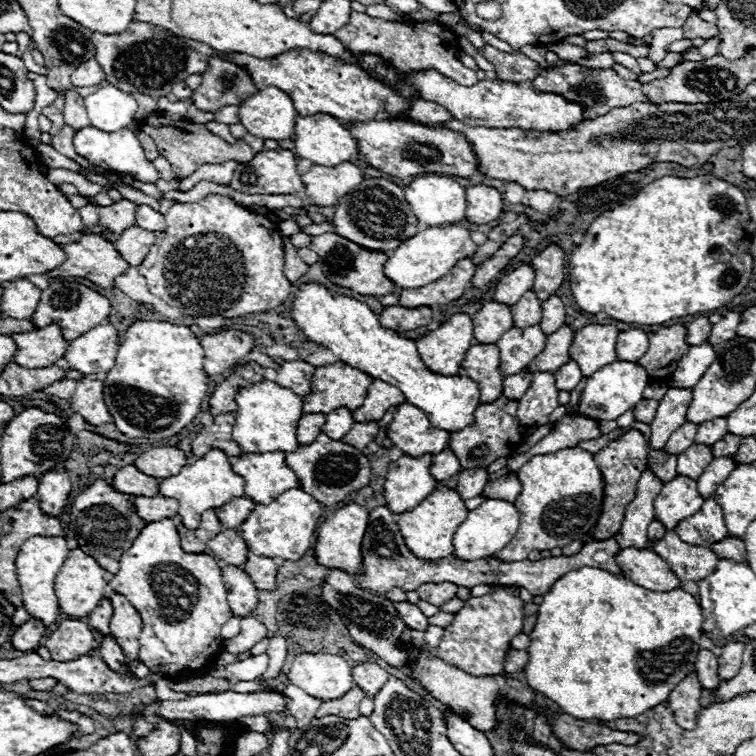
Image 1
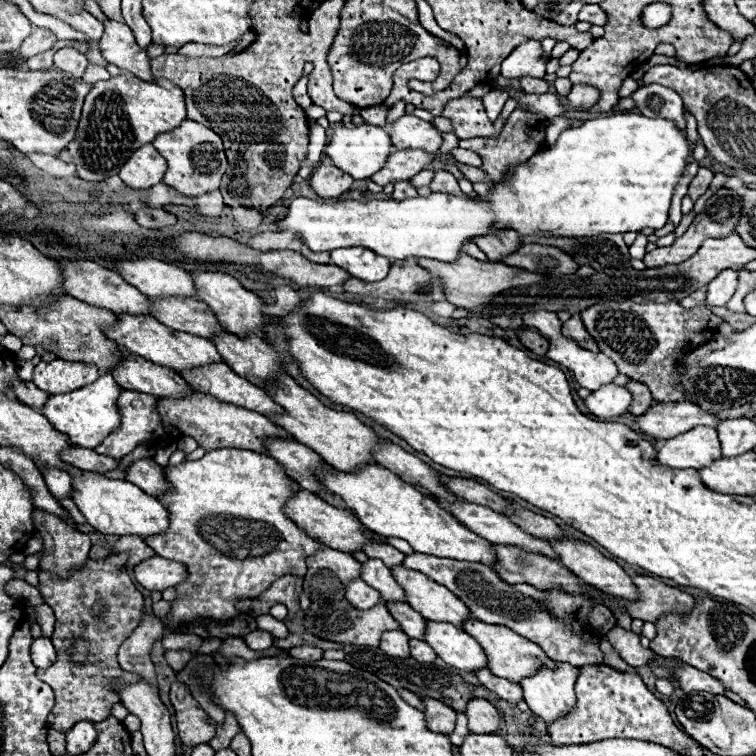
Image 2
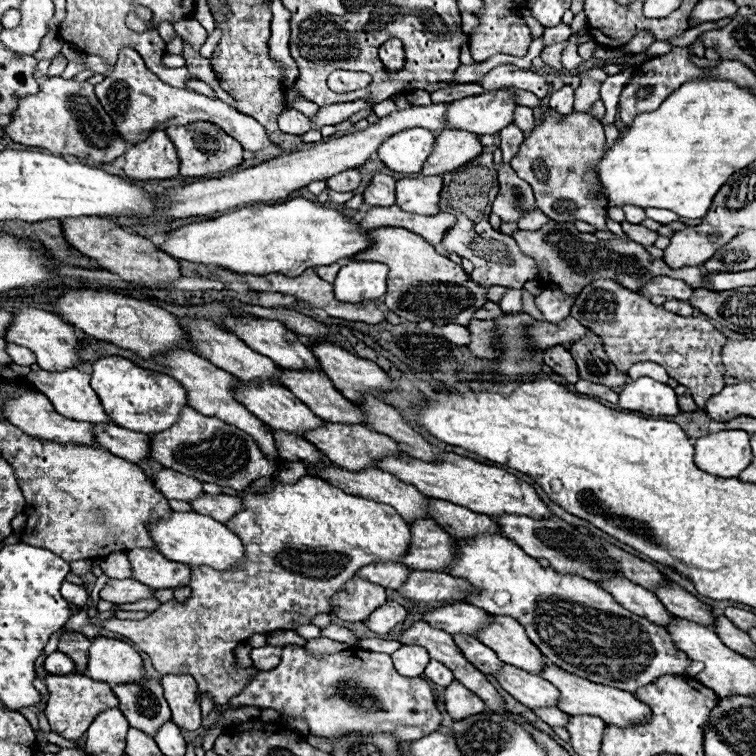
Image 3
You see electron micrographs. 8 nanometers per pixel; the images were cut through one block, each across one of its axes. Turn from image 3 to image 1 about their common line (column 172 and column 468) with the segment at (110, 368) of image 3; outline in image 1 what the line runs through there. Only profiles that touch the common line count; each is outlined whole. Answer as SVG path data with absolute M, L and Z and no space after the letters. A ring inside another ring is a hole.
M310 282L296 292L292 318L308 340L330 348L348 366L400 388L406 402L422 408L434 428L456 432L474 422L474 410L480 406L476 382L458 374L442 376L426 370L414 340L400 338L398 332L382 328L378 316L364 302L342 294L332 296L324 286Z

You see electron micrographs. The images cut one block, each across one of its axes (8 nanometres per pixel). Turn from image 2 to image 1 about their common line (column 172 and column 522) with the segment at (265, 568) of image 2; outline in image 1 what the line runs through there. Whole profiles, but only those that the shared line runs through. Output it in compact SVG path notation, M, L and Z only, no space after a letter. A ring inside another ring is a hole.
M562 448L554 454L538 454L516 470L516 476L522 484L522 494L514 500L520 514L520 528L512 542L492 558L502 562L526 560L532 550L562 548L584 536L596 524L602 510L604 480L590 452ZM494 584L494 592L480 598L466 600L464 608L454 614L450 626L444 628L444 636L434 654L472 676L492 676L504 672L504 658L510 650L510 640L522 632L524 602L518 586Z

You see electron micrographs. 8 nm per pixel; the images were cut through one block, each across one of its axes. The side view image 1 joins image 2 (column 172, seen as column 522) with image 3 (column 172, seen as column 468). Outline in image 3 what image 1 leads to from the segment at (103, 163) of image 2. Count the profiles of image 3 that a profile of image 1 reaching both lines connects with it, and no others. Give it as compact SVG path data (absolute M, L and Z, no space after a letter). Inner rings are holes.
M130 46L120 50L114 72L110 72L110 80L114 82L108 82L106 76L106 80L96 84L94 90L104 110L112 118L118 136L130 144L142 142L154 130L165 130L170 126L186 126L192 122L212 122L218 124L228 136L236 138L246 150L262 150L266 146L272 146L264 128L254 118L240 114L238 110L230 108L226 102L218 98L208 98L188 88L174 88L170 84L164 84L156 74L146 68L140 54Z

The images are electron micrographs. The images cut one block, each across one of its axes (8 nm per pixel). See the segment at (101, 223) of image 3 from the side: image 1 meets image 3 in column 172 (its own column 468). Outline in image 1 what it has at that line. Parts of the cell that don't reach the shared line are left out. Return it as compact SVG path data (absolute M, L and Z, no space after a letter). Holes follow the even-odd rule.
M464 258L464 262L458 262L444 278L420 288L404 288L400 292L398 306L420 308L432 304L450 304L464 294L474 276L474 270L476 266L472 266L472 260Z

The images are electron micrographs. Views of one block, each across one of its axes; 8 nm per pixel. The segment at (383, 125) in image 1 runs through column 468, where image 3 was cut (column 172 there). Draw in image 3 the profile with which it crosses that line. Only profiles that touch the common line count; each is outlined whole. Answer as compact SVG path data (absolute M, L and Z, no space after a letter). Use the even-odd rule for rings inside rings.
M154 130L144 142L134 144L126 150L124 172L130 180L168 180L178 176L180 160L176 146L164 134L164 130Z

